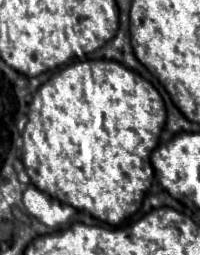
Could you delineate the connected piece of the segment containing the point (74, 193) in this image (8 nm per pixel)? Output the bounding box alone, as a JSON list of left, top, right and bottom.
[22,60,164,226]

